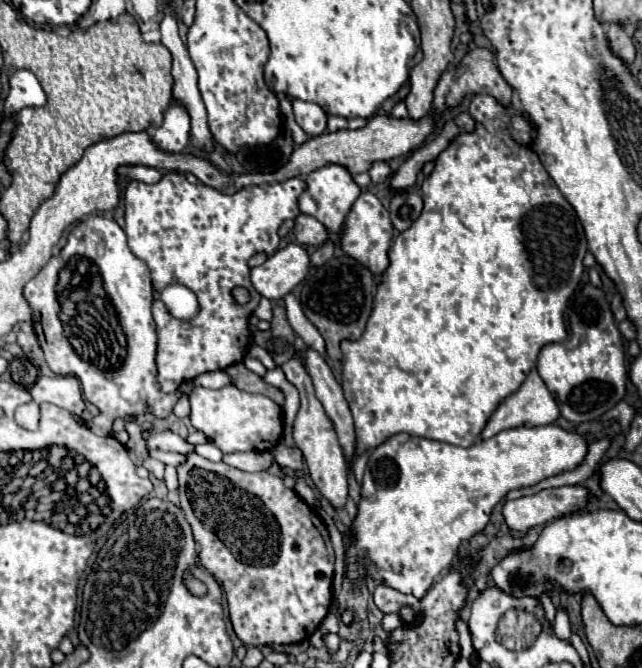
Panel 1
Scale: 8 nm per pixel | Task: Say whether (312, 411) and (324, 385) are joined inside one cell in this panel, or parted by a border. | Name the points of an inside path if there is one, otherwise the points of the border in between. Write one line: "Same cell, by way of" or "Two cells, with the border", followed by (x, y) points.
Two cells, with the border (303, 361), (311, 376), (315, 395), (321, 402), (325, 413), (331, 419), (339, 443), (344, 451), (344, 456), (348, 460)

